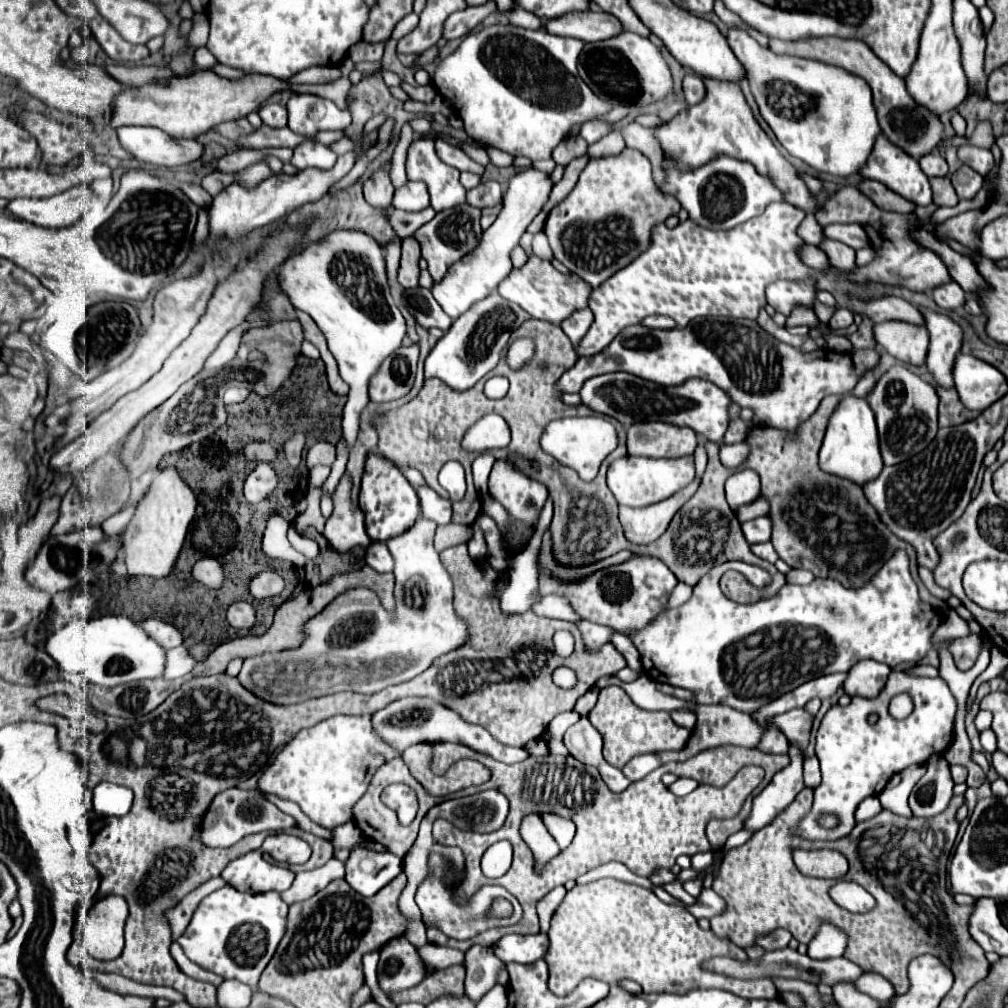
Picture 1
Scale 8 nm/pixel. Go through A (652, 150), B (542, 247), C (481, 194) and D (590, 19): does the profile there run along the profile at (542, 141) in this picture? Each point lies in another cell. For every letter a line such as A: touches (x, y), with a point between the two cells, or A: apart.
A: apart
B: apart
C: apart
D: touches (562, 35)

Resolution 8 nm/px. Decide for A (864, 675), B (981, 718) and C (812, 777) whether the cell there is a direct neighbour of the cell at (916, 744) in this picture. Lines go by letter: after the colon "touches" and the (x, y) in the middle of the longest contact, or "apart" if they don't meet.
A: touches (876, 694)
B: apart
C: touches (820, 772)

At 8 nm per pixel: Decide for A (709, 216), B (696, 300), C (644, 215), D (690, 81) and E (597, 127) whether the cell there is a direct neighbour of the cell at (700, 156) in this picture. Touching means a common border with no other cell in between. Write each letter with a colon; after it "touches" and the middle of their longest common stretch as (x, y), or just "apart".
A: touches (738, 159)
B: touches (796, 206)
C: apart
D: touches (703, 95)
E: apart

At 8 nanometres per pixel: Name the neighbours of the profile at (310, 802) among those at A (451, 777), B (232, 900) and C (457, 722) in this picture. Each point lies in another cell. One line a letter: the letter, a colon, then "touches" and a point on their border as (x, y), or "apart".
A: touches (370, 780)
B: apart
C: touches (381, 737)

